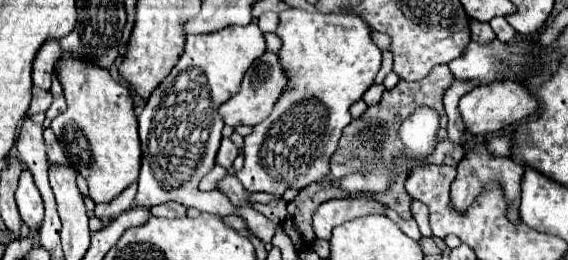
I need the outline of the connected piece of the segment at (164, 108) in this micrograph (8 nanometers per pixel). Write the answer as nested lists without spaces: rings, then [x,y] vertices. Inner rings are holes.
[[[254,22],[246,26],[226,26],[210,34],[186,36],[186,48],[176,68],[152,92],[146,106],[138,114],[138,132],[142,142],[142,170],[138,178],[138,194],[134,204],[156,206],[174,200],[184,206],[194,206],[202,212],[212,212],[218,216],[238,214],[248,222],[252,234],[264,240],[264,244],[272,240],[276,226],[274,222],[266,220],[260,212],[252,208],[234,210],[230,200],[220,190],[214,192],[198,190],[200,180],[216,164],[216,152],[222,140],[224,120],[218,114],[218,106],[240,90],[244,72],[258,56],[262,56],[264,50],[266,50],[264,34]],[[188,98],[198,100],[192,102],[192,106],[188,108]]]

